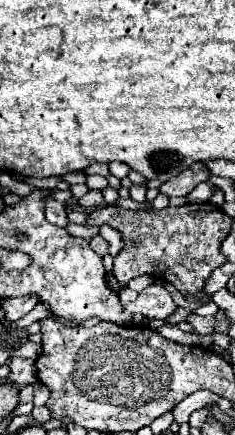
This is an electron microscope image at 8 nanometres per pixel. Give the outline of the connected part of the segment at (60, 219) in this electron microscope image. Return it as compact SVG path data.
M48 197L46 203L44 203L44 209L46 209L46 213L48 213L46 219L48 219L52 225L66 227L66 223L68 223L68 219L66 219L66 207L64 207L60 201Z

